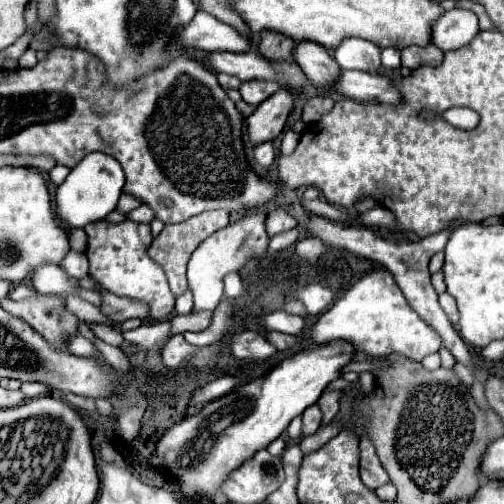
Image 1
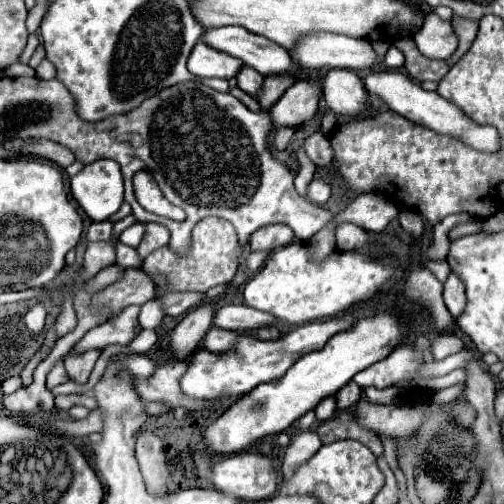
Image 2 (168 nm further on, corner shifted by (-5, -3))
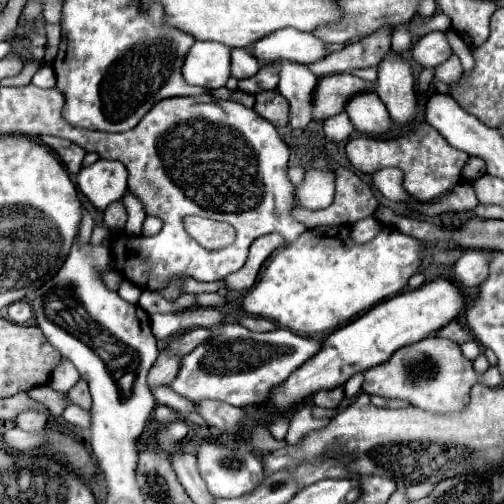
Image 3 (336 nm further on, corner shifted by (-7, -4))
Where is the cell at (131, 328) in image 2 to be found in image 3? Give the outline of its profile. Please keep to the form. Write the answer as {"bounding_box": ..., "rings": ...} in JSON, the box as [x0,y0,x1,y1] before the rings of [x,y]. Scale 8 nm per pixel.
{"bounding_box":[50,360,80,392],"rings":[[[62,360],[60,366],[54,370],[52,378],[50,378],[50,386],[56,390],[56,392],[68,392],[76,380],[80,380],[80,374],[76,372],[76,368],[72,366],[70,360]]]}

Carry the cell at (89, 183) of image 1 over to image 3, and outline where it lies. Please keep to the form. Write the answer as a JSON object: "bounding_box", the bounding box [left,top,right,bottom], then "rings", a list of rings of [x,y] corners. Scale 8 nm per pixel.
{"bounding_box":[78,160,126,210],"rings":[[[98,160],[78,174],[78,188],[98,208],[106,210],[108,204],[120,200],[126,192],[126,166],[114,160]]]}

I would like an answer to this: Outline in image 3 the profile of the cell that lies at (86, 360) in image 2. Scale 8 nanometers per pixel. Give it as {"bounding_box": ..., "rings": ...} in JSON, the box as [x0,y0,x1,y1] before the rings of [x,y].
{"bounding_box":[68,380,92,410],"rings":[[[80,380],[80,382],[68,392],[68,398],[70,398],[74,404],[78,404],[80,408],[84,408],[84,410],[90,410],[90,406],[92,406],[90,392],[88,392],[88,384],[86,384],[84,380]]]}

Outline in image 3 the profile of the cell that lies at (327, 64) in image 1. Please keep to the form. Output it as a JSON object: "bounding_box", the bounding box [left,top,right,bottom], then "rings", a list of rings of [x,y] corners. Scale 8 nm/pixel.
{"bounding_box":[346,92,392,138],"rings":[[[362,92],[354,96],[346,104],[346,112],[354,124],[354,128],[370,138],[380,138],[382,134],[390,132],[392,120],[388,116],[386,106],[376,96],[376,92]]]}

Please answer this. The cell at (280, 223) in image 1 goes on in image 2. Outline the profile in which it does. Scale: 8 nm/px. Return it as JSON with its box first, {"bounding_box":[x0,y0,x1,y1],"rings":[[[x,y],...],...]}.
{"bounding_box":[250,223,294,251],"rings":[[[274,223],[270,227],[262,227],[258,231],[254,231],[254,235],[250,237],[250,247],[252,251],[262,251],[262,249],[278,249],[284,247],[288,243],[294,241],[294,233],[290,231],[290,227],[286,227],[284,223]]]}

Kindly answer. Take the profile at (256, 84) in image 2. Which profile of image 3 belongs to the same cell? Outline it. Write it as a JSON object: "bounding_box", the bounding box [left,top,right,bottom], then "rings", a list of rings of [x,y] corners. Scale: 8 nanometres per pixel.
{"bounding_box":[230,48,260,80],"rings":[[[232,48],[232,70],[230,74],[238,80],[242,78],[250,78],[260,70],[258,60],[250,54],[250,50],[240,50],[240,48]]]}

